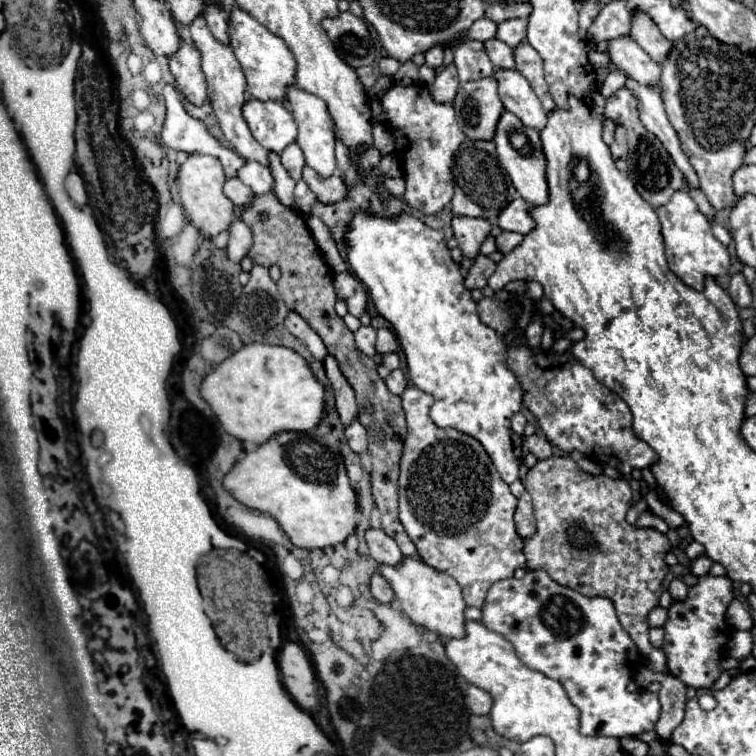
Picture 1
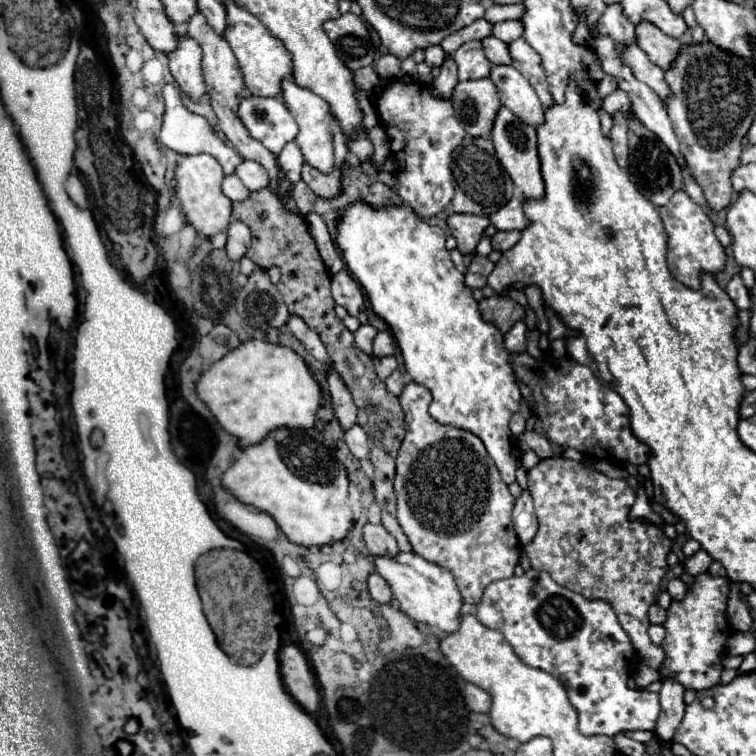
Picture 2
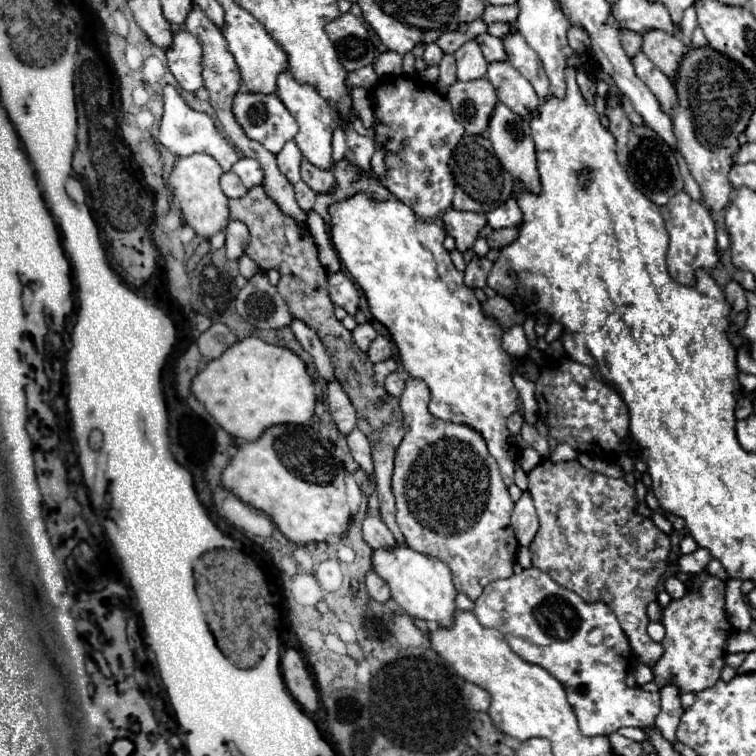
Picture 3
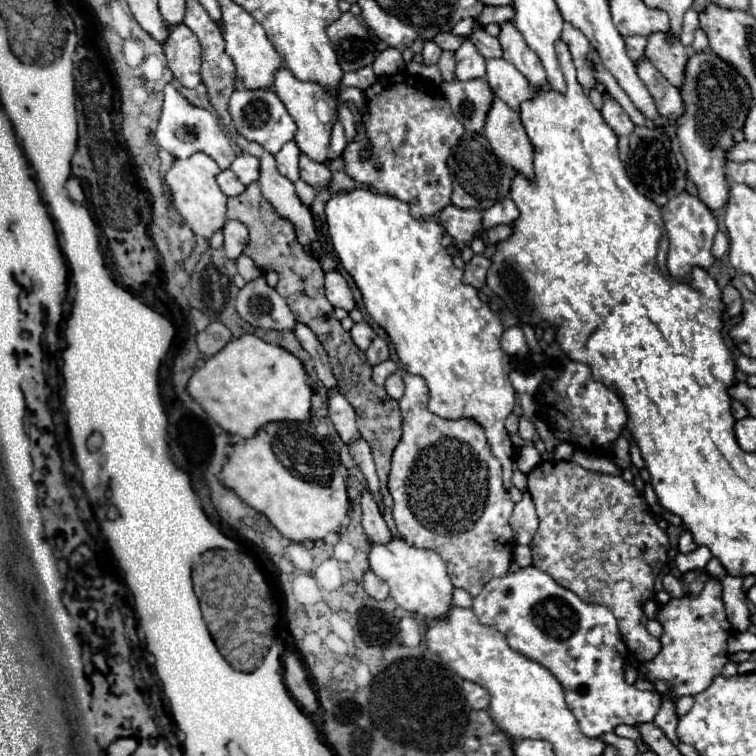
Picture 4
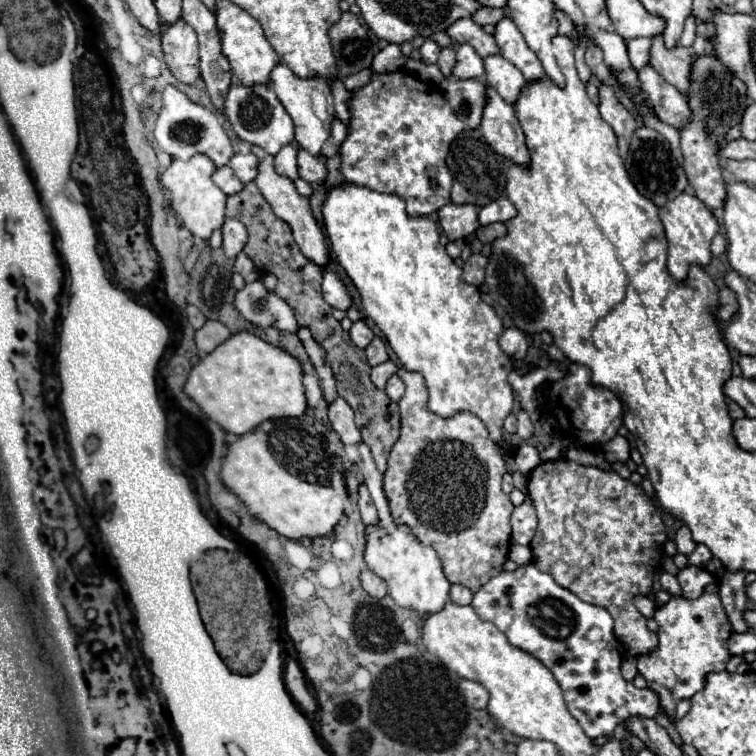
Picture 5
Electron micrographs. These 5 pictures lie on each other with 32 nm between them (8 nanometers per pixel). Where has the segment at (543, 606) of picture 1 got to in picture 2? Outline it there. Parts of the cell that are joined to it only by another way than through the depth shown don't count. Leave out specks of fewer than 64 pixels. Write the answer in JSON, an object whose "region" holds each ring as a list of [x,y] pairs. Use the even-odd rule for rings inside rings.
{"region":[[[530,568],[522,576],[492,582],[476,604],[476,618],[486,628],[500,630],[526,664],[542,668],[562,682],[578,712],[582,734],[614,736],[622,730],[655,729],[661,712],[659,695],[627,686],[636,654],[608,602],[584,600],[556,584],[546,572]],[[592,632],[600,632],[598,642],[590,640]]]}

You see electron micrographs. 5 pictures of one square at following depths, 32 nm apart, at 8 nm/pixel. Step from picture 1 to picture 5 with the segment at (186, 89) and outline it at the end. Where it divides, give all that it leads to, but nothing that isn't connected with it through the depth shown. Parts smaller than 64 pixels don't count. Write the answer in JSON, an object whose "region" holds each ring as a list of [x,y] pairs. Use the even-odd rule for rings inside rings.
{"region":[[[184,18],[166,24],[162,32],[162,52],[168,70],[186,84],[200,80],[200,54],[198,40],[192,26]]]}

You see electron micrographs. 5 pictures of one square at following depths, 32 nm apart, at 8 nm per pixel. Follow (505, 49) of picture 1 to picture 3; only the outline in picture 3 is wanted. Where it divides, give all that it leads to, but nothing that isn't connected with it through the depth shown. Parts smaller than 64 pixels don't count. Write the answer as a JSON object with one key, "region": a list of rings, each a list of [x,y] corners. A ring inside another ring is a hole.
{"region":[[[478,34],[474,40],[480,44],[480,50],[482,50],[482,54],[484,54],[484,58],[488,62],[492,62],[492,60],[506,60],[504,46],[500,44],[500,38],[494,38],[490,34]]]}

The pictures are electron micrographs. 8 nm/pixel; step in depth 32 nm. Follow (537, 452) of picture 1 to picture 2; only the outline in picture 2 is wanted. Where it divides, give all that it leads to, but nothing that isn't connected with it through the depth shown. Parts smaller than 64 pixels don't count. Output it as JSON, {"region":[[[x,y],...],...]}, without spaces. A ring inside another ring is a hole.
{"region":[[[524,430],[522,438],[528,444],[528,448],[532,448],[540,458],[550,458],[552,456],[550,442],[548,442],[548,438],[544,434],[538,434],[536,430]]]}

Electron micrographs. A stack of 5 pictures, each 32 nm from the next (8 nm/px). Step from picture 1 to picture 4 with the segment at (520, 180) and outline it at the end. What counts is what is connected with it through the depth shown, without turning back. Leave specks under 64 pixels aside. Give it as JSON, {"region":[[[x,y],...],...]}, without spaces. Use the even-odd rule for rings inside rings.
{"region":[[[494,96],[490,104],[482,132],[496,156],[500,156],[514,172],[532,176],[532,146],[528,144],[528,136],[524,136],[520,116],[516,116],[516,112],[498,96]]]}

